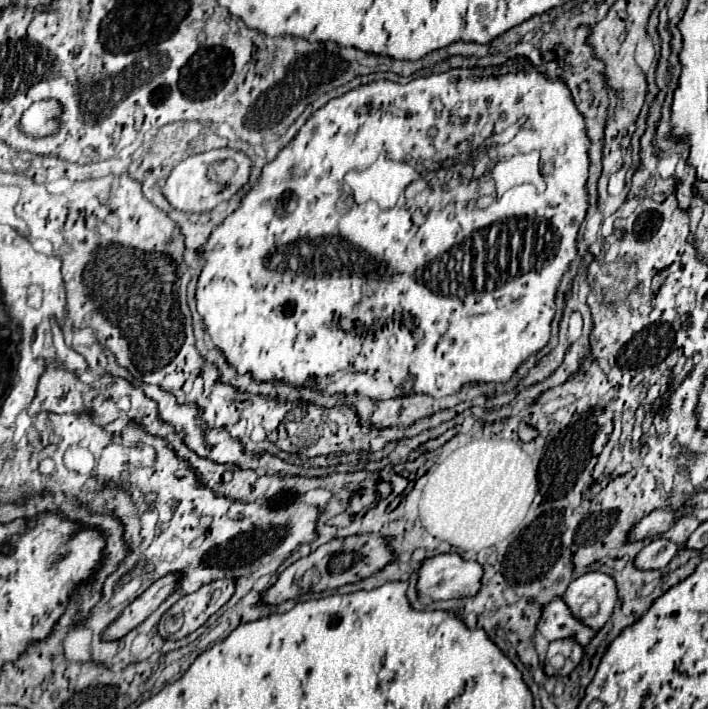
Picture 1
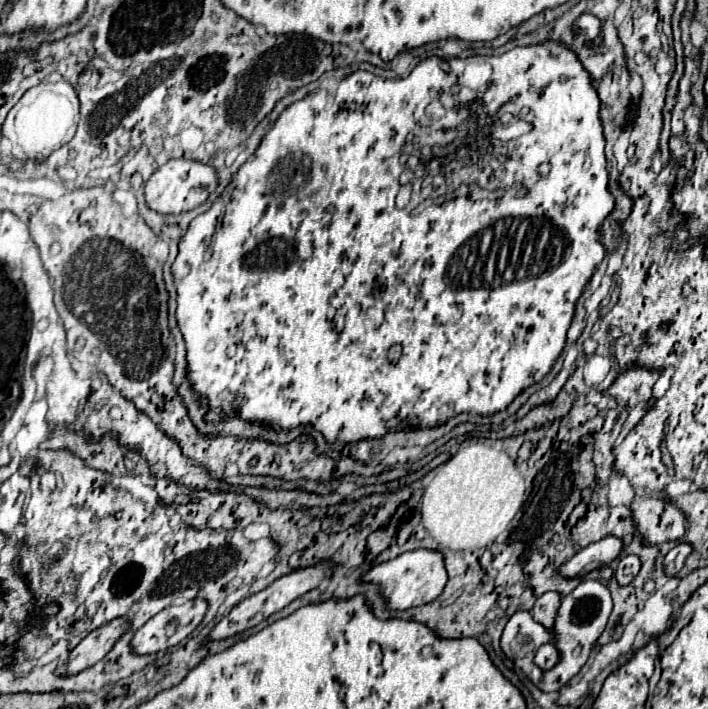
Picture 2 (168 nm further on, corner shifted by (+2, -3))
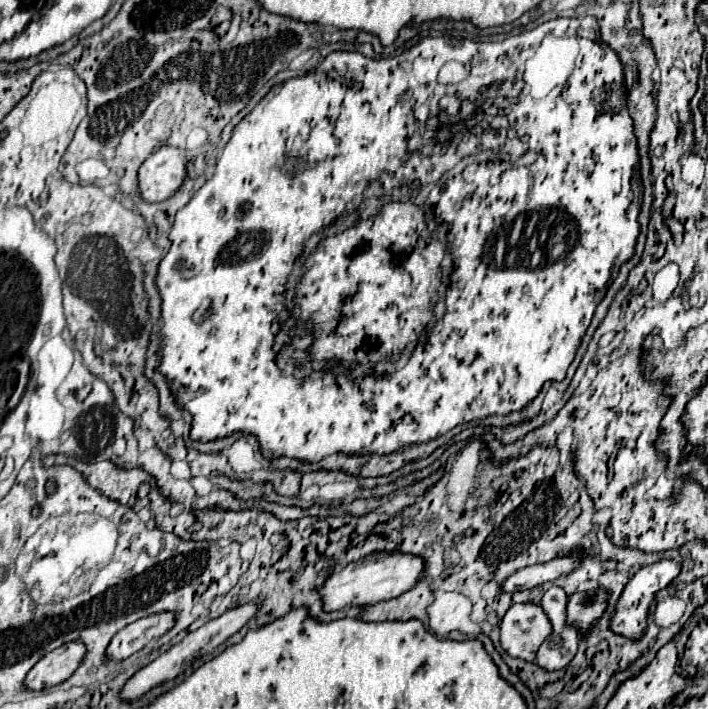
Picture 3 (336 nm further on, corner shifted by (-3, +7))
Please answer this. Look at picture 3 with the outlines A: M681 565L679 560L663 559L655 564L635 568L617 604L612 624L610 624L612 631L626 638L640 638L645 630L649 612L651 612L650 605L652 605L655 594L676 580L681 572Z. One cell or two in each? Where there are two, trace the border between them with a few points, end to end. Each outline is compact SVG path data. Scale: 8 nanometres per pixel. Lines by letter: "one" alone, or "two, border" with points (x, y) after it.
A: one

